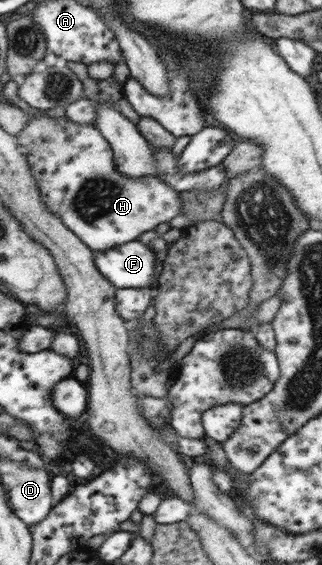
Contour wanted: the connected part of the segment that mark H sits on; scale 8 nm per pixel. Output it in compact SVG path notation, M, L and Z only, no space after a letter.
M29 105L22 107L27 114L28 124L16 135L17 146L26 149L26 159L30 163L32 177L40 189L40 195L46 201L46 207L62 219L81 242L94 252L106 252L137 240L148 230L154 230L158 224L172 220L182 214L182 195L154 176L128 178L116 170L113 150L95 125L78 124L72 120L57 120L54 117L36 115L37 109Z

